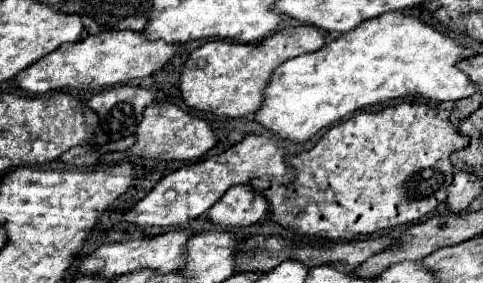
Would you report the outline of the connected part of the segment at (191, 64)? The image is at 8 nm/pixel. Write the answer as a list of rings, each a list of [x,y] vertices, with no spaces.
[[[293,26],[271,34],[257,44],[237,44],[227,40],[205,42],[189,54],[179,78],[179,90],[183,102],[189,108],[211,112],[217,116],[239,118],[259,110],[263,102],[263,90],[273,70],[289,58],[305,52],[315,52],[325,44],[323,34],[313,26]]]

